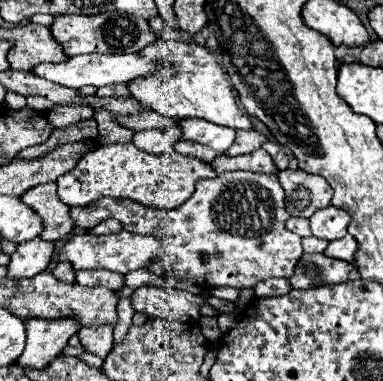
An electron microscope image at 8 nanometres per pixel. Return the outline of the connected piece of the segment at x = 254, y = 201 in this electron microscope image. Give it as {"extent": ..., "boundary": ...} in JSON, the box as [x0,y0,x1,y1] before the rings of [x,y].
{"extent":[71,172,301,290],"boundary":[[[227,172],[209,180],[199,180],[193,196],[179,208],[159,210],[145,208],[143,204],[131,200],[99,200],[97,204],[85,208],[71,208],[71,218],[77,228],[93,228],[99,220],[115,218],[123,224],[125,230],[135,234],[149,234],[163,240],[163,256],[159,256],[145,270],[163,276],[163,278],[181,278],[195,280],[203,290],[211,290],[217,286],[231,286],[237,290],[253,288],[261,280],[269,278],[289,278],[295,262],[301,258],[301,238],[285,230],[285,222],[289,218],[285,210],[285,194],[275,174],[253,174],[253,172]]]}

